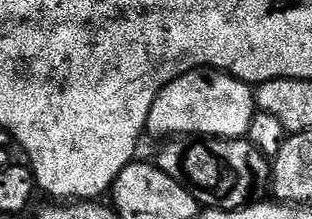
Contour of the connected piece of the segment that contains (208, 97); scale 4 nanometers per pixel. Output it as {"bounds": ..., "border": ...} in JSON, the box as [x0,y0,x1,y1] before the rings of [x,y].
{"bounds":[146,69,255,139],"border":[[[199,69],[176,77],[158,94],[148,113],[146,131],[161,137],[240,139],[249,136],[255,110],[251,84],[224,71]]]}

